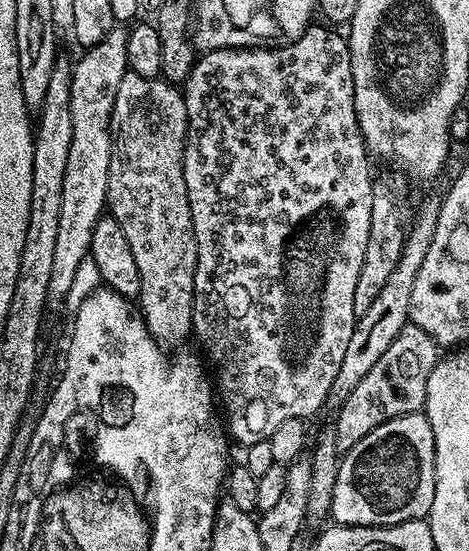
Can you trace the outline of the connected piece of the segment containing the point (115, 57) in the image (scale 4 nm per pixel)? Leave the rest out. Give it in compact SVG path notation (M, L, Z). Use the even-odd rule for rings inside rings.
M114 25L111 32L107 32L107 36L103 36L103 40L99 40L99 44L88 47L84 51L85 54L78 62L72 63L73 75L71 76L71 152L67 152L67 169L63 172L63 201L61 202L59 211L59 232L55 239L55 252L53 253L51 263L51 280L49 284L50 299L59 300L64 299L68 290L71 288L71 283L74 281L75 272L78 271L79 264L82 263L83 258L89 256L89 245L91 244L91 232L95 232L95 224L106 213L107 203L105 197L107 196L107 176L109 175L109 161L111 160L111 152L113 151L113 137L109 135L109 121L113 115L113 105L115 104L115 96L121 90L121 81L123 76L127 73L127 36L128 29L124 25Z

